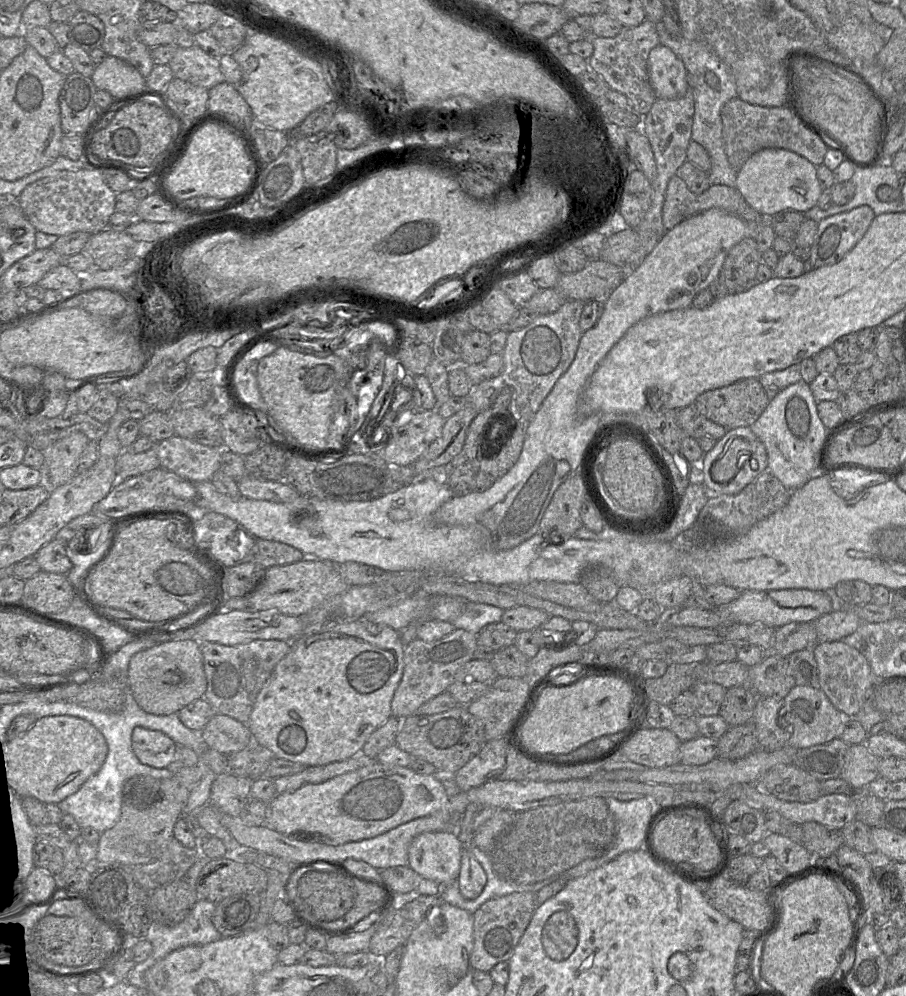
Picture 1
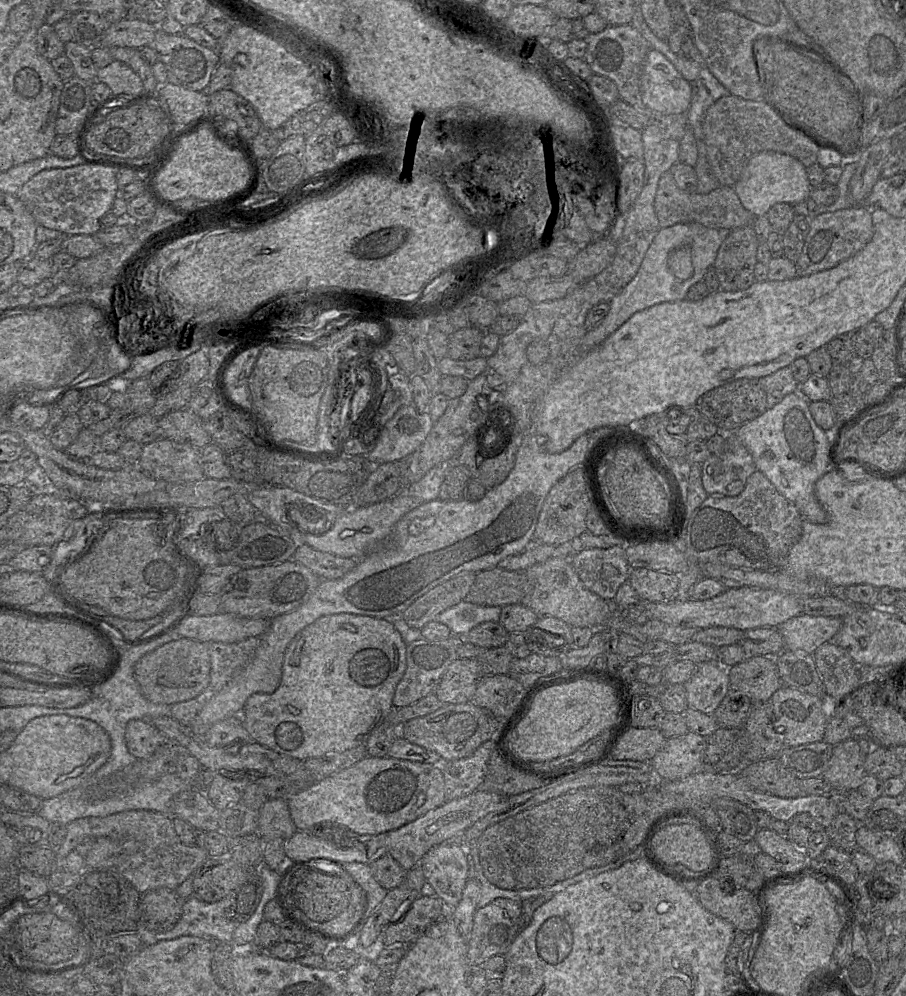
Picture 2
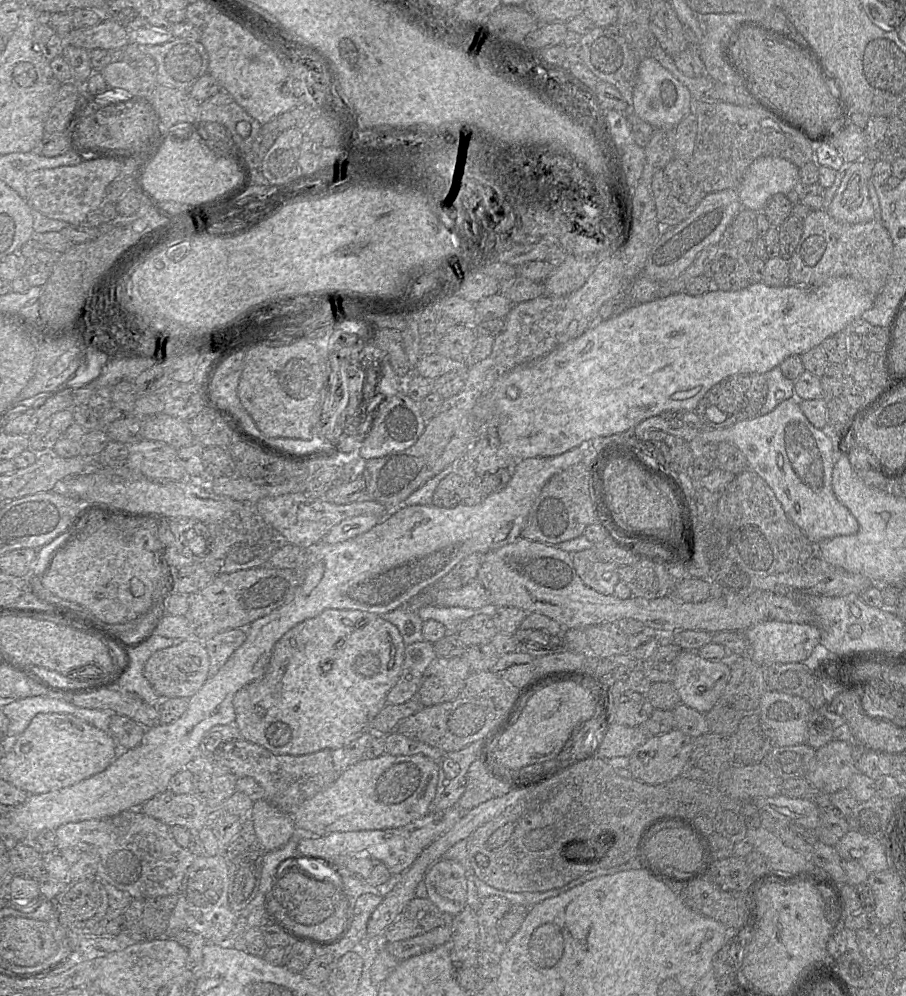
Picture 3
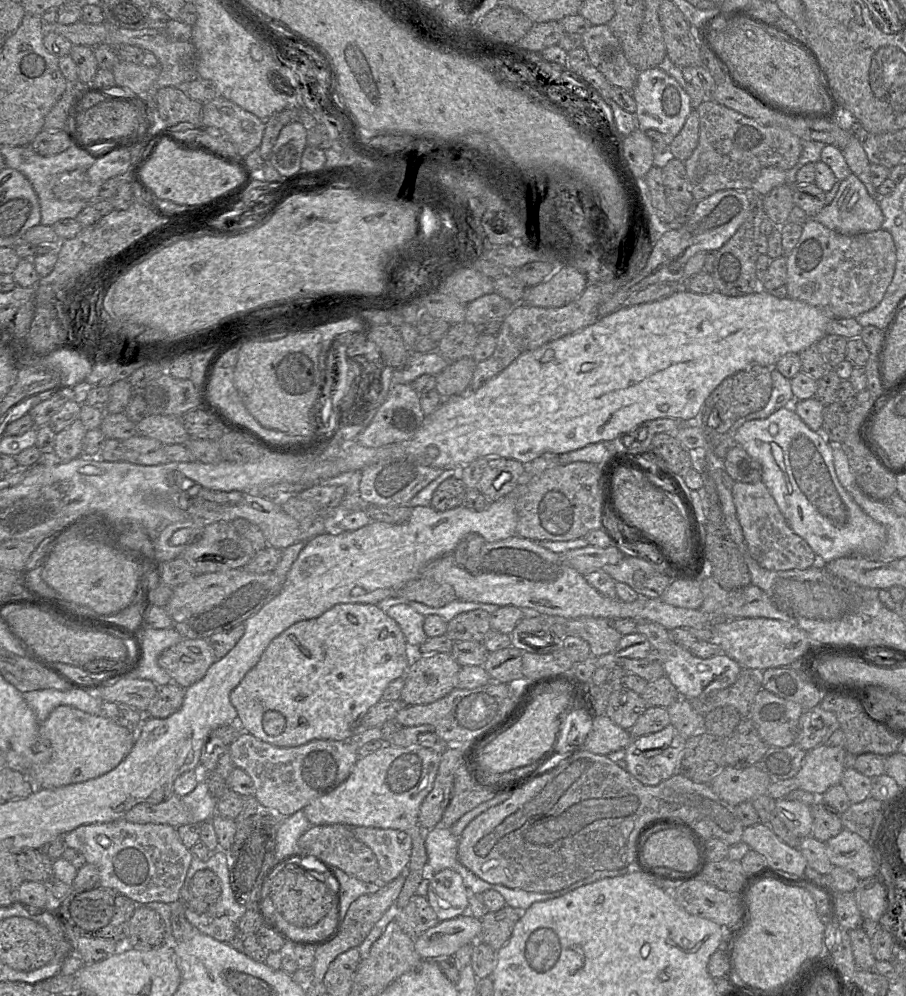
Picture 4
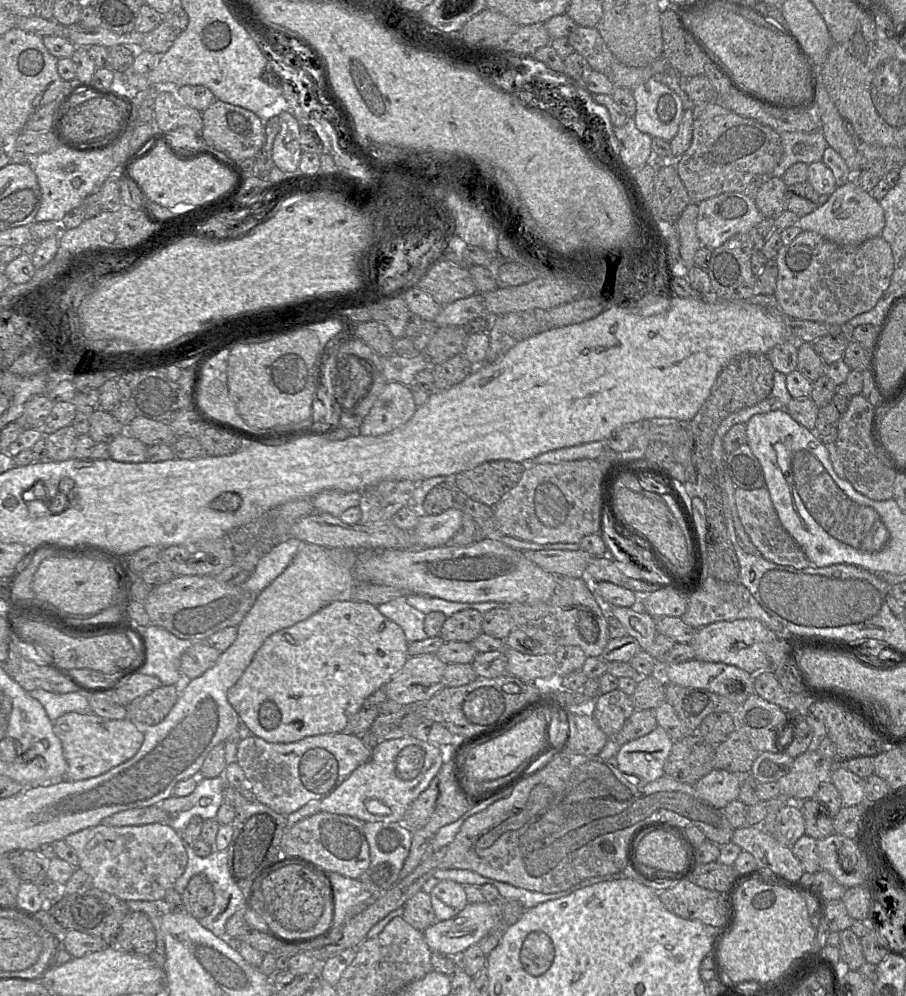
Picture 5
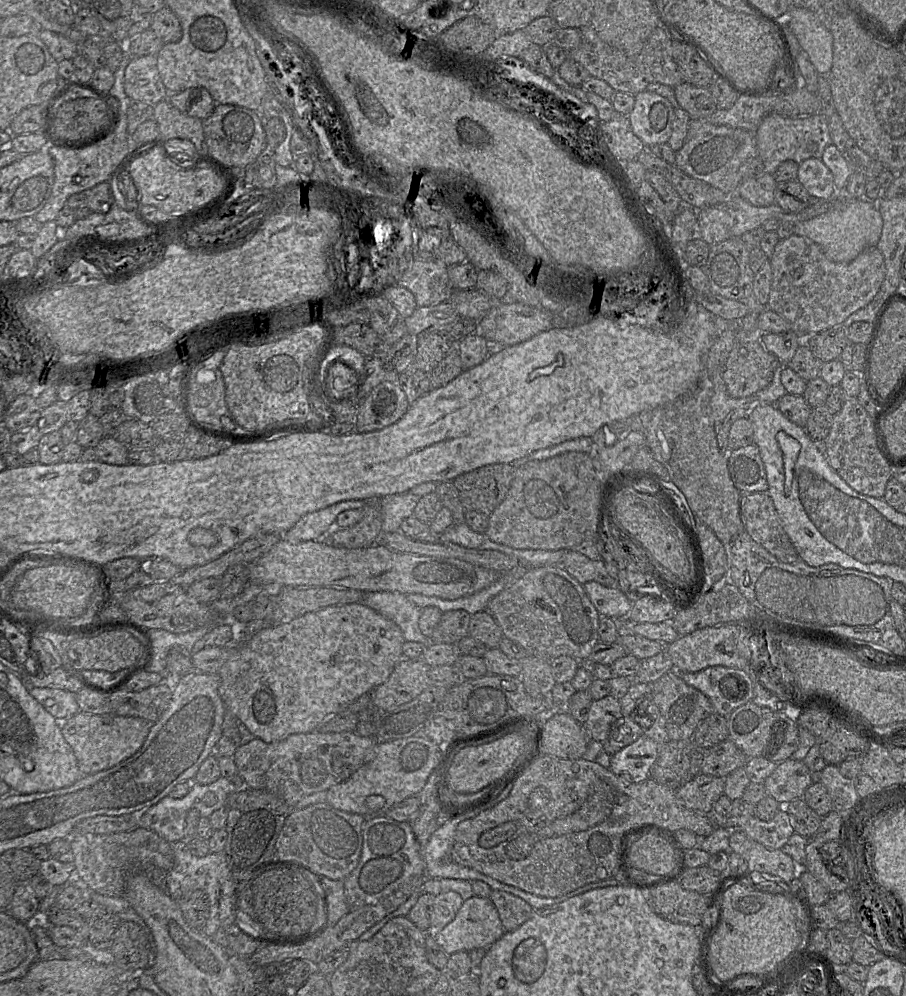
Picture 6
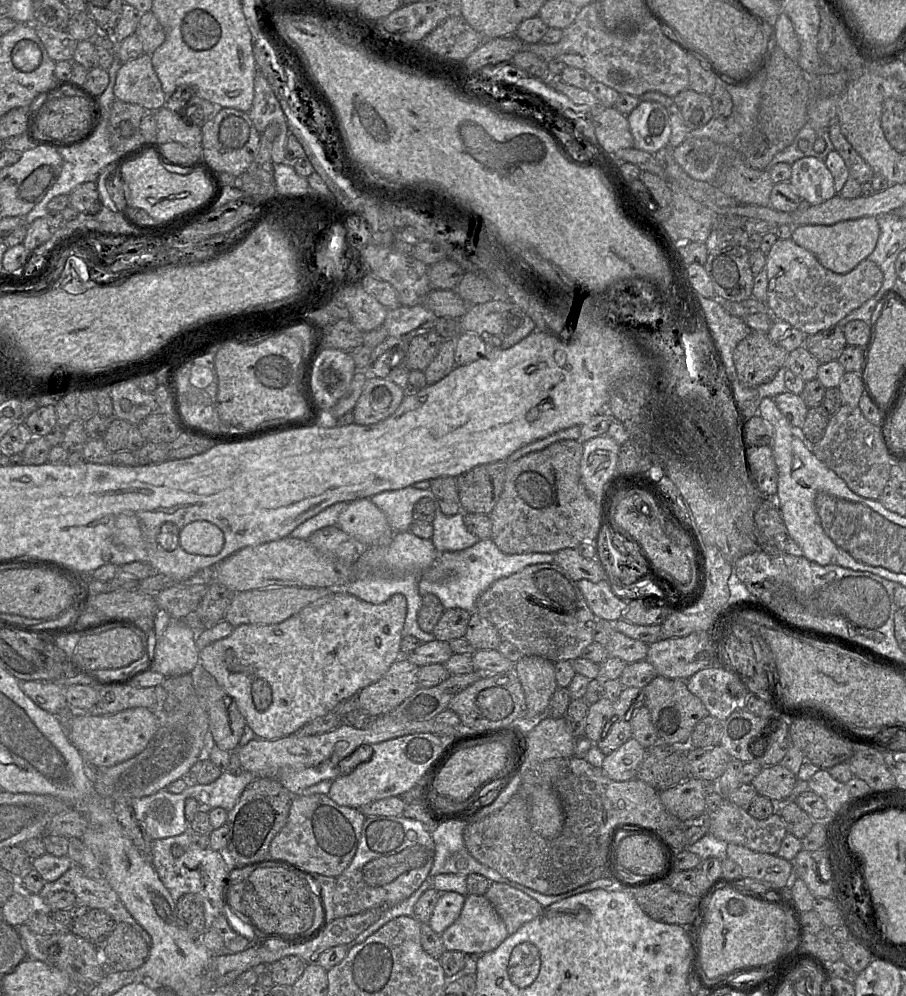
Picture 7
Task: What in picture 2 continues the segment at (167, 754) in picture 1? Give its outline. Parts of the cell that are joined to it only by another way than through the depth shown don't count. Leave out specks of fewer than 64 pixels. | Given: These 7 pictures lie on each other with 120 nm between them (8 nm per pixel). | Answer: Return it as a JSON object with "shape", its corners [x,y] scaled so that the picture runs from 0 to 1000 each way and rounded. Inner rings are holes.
{"shape":[[[142,723],[138,731],[138,743],[142,755],[150,762],[161,762],[179,748],[183,741],[164,723]]]}

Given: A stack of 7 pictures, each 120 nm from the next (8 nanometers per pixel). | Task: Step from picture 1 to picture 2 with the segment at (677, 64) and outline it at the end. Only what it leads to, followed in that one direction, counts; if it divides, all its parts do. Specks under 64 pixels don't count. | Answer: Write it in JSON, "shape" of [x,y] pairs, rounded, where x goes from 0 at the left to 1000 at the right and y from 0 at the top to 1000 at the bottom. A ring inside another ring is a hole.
{"shape":[[[719,49],[711,60],[706,93],[717,114],[756,113],[764,100],[763,83],[723,49]]]}

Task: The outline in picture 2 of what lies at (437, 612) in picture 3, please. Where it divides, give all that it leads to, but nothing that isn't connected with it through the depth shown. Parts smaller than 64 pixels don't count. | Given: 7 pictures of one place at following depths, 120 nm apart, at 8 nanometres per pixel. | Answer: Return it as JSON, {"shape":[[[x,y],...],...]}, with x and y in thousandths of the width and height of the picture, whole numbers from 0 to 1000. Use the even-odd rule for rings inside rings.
{"shape":[[[514,602],[486,615],[480,623],[491,627],[501,640],[513,640],[519,633],[534,624],[551,624],[554,609],[531,608]]]}

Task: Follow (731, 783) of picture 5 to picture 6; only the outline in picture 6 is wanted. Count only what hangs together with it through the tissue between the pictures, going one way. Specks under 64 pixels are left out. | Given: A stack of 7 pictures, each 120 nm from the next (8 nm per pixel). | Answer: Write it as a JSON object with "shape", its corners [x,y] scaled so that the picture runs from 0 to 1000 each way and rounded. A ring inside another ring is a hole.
{"shape":[[[772,777],[746,793],[756,810],[768,815],[786,817],[788,806],[799,797],[799,781]]]}

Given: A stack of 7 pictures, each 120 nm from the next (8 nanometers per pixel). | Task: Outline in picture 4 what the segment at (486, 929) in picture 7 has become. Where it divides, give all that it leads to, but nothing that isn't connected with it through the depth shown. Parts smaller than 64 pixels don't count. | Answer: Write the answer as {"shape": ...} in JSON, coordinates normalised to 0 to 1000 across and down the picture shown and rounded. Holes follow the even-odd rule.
{"shape":[[[513,917],[486,925],[464,938],[458,942],[458,954],[466,963],[485,964],[501,959],[508,951],[526,945],[531,935],[531,924]]]}

